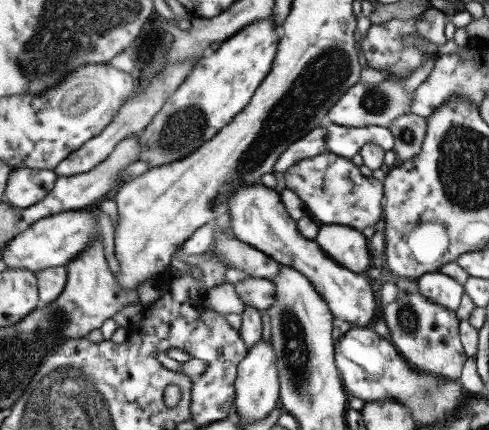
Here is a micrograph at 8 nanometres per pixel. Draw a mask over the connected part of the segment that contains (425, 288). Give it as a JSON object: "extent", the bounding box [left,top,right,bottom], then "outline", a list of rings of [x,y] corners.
{"extent":[416,271,463,311],"outline":[[[439,271],[423,273],[416,278],[417,290],[439,306],[455,311],[460,303],[463,287],[453,278]]]}

